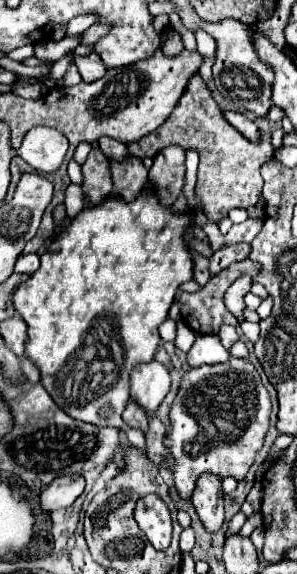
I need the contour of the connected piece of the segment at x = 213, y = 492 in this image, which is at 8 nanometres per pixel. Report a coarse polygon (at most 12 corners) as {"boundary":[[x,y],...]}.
{"boundary":[[205,472],[191,502],[209,532],[223,524],[223,486]]}

